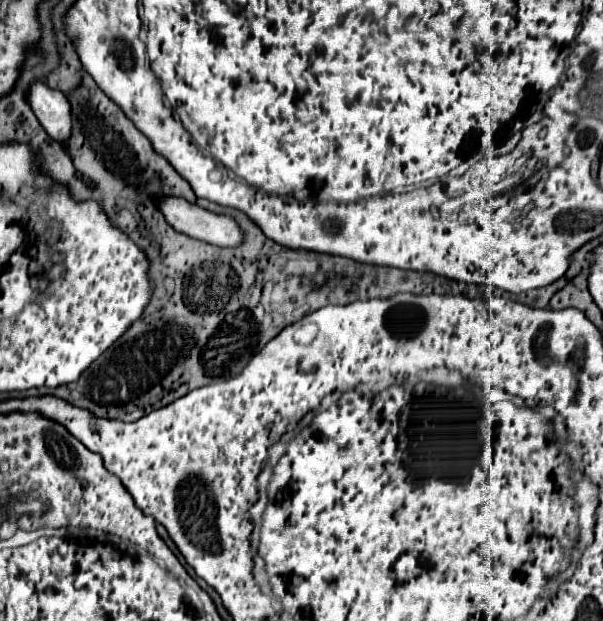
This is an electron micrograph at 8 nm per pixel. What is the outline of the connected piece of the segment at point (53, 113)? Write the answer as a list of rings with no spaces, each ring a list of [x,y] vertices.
[[[36,80],[28,90],[28,104],[52,138],[56,138],[58,142],[68,140],[72,118],[64,92],[50,88],[44,80]]]

